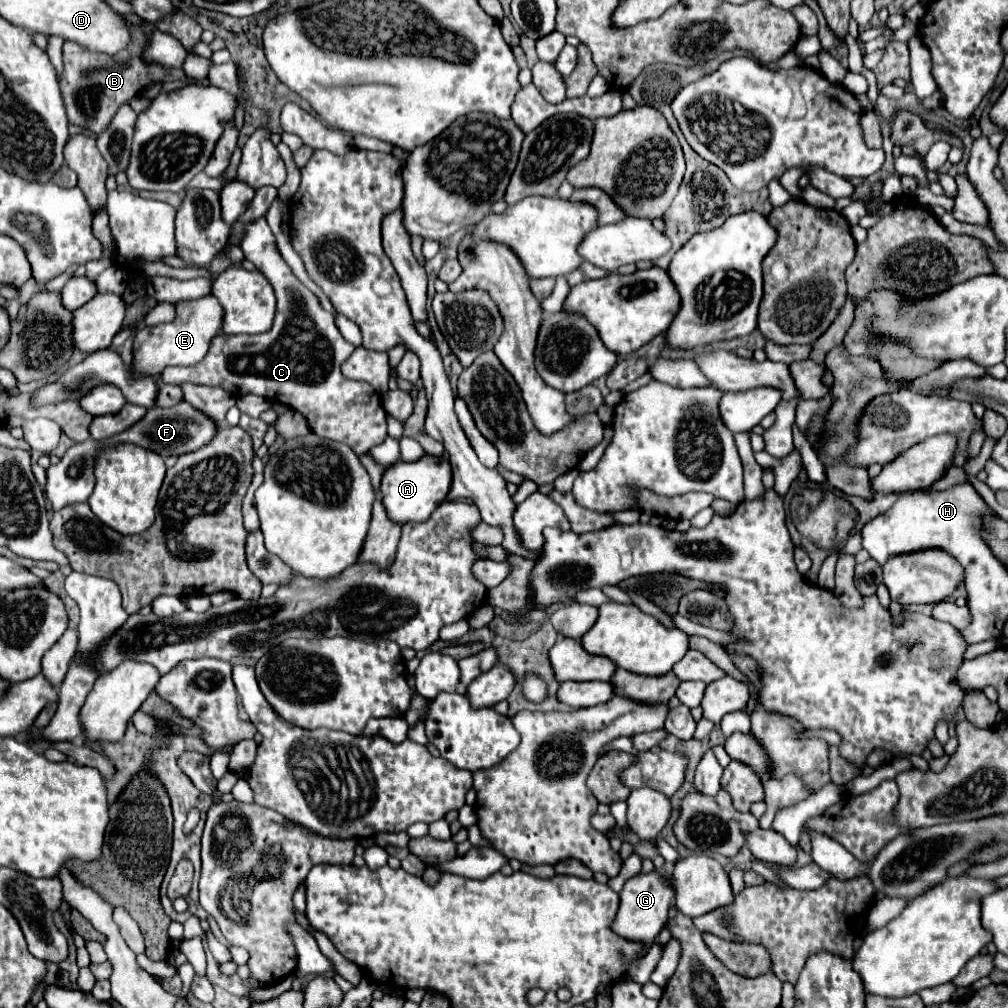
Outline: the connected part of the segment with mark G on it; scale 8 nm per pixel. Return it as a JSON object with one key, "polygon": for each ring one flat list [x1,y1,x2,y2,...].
{"polygon":[[652,871,648,875,636,875,636,877,628,879,624,883,624,889,620,891,620,907,618,907,614,925,610,925,610,929,616,935,624,937,626,941,640,943,642,951,638,953,638,957,644,957,648,953,648,949,652,947,652,943,656,941,662,927,666,925,668,909,670,909,672,901,674,901,674,889,670,887,668,877,660,877,656,871]]}

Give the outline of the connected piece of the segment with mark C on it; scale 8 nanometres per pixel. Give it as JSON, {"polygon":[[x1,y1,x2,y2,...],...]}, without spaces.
{"polygon":[[258,219,244,229,240,247,246,259,252,261,274,287,278,305,272,329,260,335,220,333,210,341,210,349,200,363,164,369,160,379,174,385,190,381,196,385,222,387,234,397,254,393,284,403,302,413,310,431,318,437,346,443,356,455,368,453,386,439,386,413,382,409,382,397,372,385,346,379,340,373,340,365,352,355,354,345,340,335,334,317,320,307,316,295,304,287,286,265,266,219]]}

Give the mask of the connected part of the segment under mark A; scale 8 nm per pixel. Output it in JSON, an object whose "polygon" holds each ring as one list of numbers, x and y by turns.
{"polygon":[[422,455,418,461,412,463,396,463,390,467,382,477,382,501,388,511,388,517,396,523,408,523,408,521,426,521,432,511,444,503,444,497,448,495,448,489,452,485,452,467,446,457,432,457]]}

